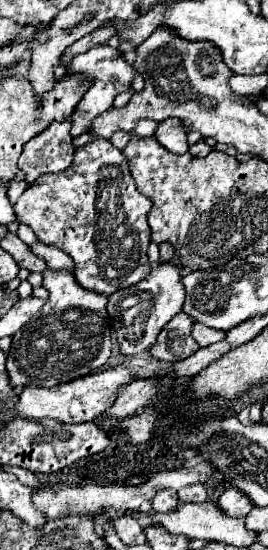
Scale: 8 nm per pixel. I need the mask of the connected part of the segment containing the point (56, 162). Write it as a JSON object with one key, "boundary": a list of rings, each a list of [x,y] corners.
{"boundary":[[[66,118],[62,122],[52,122],[44,132],[26,142],[18,168],[26,174],[24,180],[32,184],[40,174],[62,172],[72,164],[74,144],[70,136],[72,122]]]}

